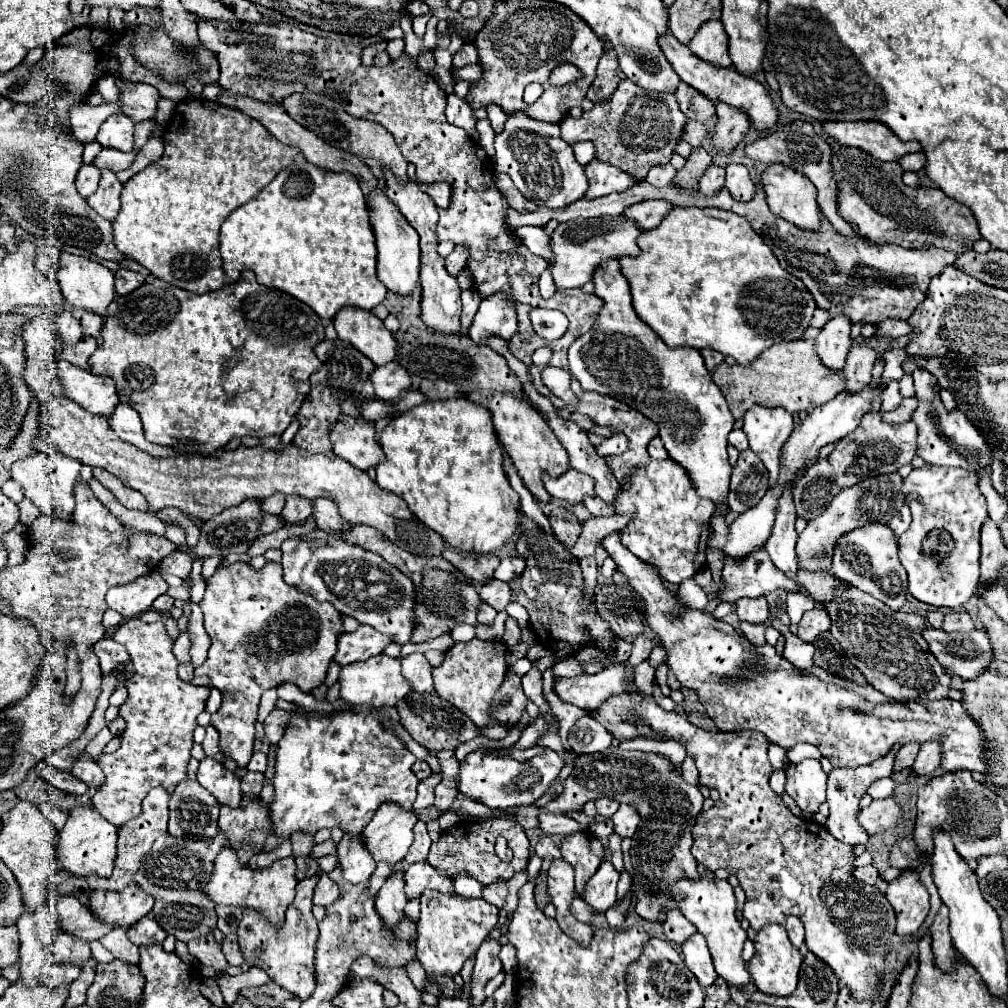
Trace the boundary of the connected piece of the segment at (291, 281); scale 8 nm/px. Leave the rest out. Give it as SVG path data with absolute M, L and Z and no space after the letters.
M309 162L281 170L269 186L225 218L219 244L225 274L231 280L237 280L241 270L249 268L255 272L259 284L279 288L299 298L325 320L333 318L343 306L373 310L387 294L387 288L377 280L375 272L377 246L369 208L359 188L359 180L351 172L323 172L323 168Z

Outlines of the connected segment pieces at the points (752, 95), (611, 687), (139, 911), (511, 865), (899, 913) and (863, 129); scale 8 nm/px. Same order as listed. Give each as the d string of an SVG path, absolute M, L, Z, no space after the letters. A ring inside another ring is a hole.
M667 32L667 36L659 38L659 46L663 50L663 54L667 56L667 60L671 62L673 70L679 74L679 78L683 82L687 82L689 86L693 86L695 90L699 90L701 94L705 94L707 98L711 98L713 102L727 102L731 106L737 106L741 110L745 110L751 118L751 122L759 128L771 128L777 120L777 110L771 104L771 98L767 94L767 90L753 78L747 78L743 74L739 74L735 68L715 68L713 64L707 64L705 60L699 60L699 56L691 56L691 50L687 44L679 44L679 40L675 40L675 36L671 36L671 32Z
M609 664L603 672L583 674L575 678L561 678L555 692L563 702L575 704L587 712L595 710L607 696L624 693L625 683L634 682L634 667L629 664Z
M135 882L123 888L123 892L103 892L103 888L91 892L89 906L105 922L127 928L151 912L155 904L153 896L147 896Z
M493 818L487 822L459 822L457 826L445 830L439 838L439 842L431 846L429 858L427 862L437 868L443 876L453 878L455 874L467 872L471 876L475 876L481 884L491 884L501 880L509 880L513 878L517 872L525 870L529 864L529 840L525 836L525 830L515 822L515 820L507 820L507 818ZM499 836L505 836L508 846L513 852L513 859L507 862L501 862L495 854L495 840Z
M905 872L889 882L885 896L895 908L897 936L907 938L915 934L929 912L929 892L919 882L917 872Z
M859 120L859 122L825 122L823 128L841 144L841 146L857 146L869 152L871 156L887 162L887 160L899 160L905 154L921 152L921 144L911 140L903 142L895 134L891 134L891 128L887 124L877 120Z

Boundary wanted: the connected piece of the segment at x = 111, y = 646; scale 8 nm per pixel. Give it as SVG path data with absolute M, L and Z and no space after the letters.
M103 638L95 644L95 654L97 654L99 664L101 664L101 676L107 678L107 676L115 674L119 684L125 684L123 664L127 664L127 660L131 660L129 652L121 644L117 644L115 640Z

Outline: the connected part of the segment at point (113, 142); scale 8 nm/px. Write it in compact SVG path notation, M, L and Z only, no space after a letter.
M113 114L101 124L97 140L105 148L117 148L121 152L131 152L135 144L133 132L135 132L135 122L129 116Z

